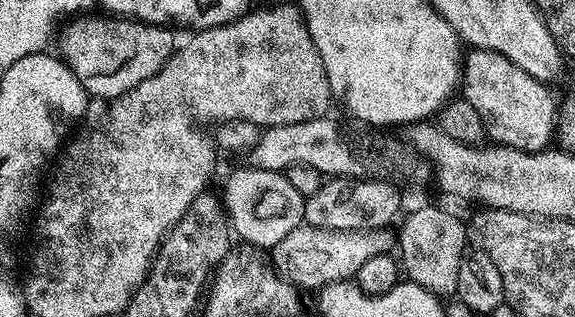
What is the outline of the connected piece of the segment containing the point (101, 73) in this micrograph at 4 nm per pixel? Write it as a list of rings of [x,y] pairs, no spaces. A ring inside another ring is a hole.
[[[76,17],[59,34],[59,54],[78,77],[89,96],[110,100],[134,89],[142,81],[154,77],[166,65],[166,61],[178,49],[178,39],[167,26],[142,23],[123,17],[104,19],[82,19]]]

